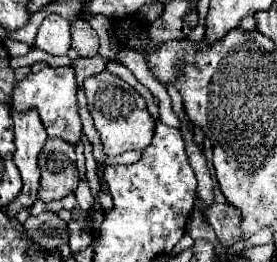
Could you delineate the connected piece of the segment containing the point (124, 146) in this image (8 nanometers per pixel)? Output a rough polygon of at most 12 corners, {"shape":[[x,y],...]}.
{"shape":[[85,78],[103,152],[143,150],[155,120],[125,80]]}

